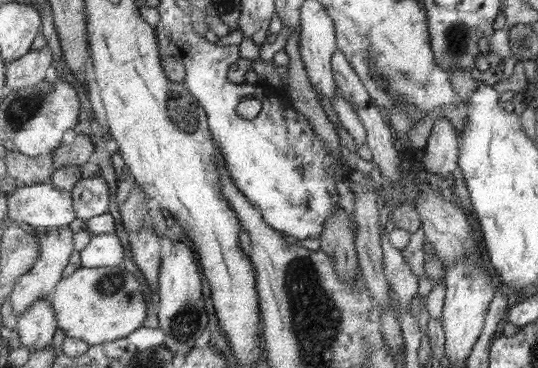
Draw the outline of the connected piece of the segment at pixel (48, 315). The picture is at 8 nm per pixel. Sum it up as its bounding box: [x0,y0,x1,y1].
[17,300,58,350]

